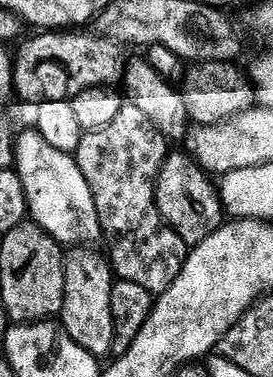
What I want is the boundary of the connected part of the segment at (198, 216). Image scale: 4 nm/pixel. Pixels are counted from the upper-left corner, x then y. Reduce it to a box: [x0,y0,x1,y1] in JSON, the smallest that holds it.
[157,152,227,248]

